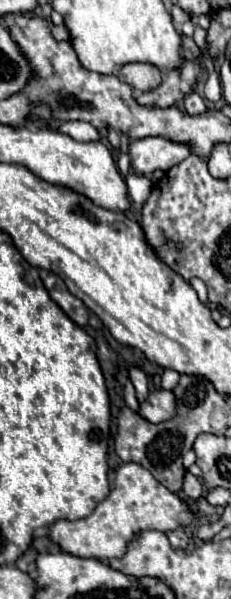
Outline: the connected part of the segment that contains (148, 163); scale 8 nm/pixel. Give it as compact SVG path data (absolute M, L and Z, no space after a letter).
M146 137L128 145L132 169L140 175L150 175L156 169L166 171L190 155L190 147L168 141L164 137Z

